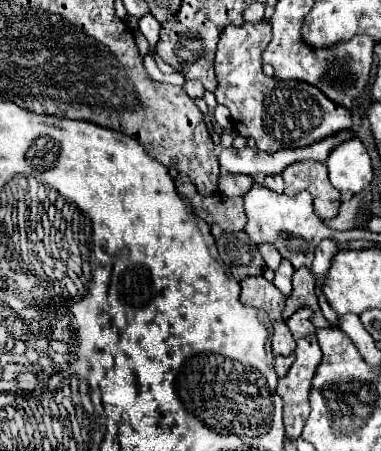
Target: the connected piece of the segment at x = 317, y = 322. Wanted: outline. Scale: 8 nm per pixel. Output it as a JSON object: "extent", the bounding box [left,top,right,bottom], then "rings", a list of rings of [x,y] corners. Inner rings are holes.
{"extent":[282,268,328,328],"rings":[[[300,268],[294,272],[294,292],[286,298],[286,308],[282,312],[284,320],[288,320],[294,312],[298,312],[302,306],[308,306],[312,310],[312,322],[316,328],[326,328],[328,322],[322,316],[322,310],[318,306],[316,296],[316,280],[314,274],[308,268]]]}

